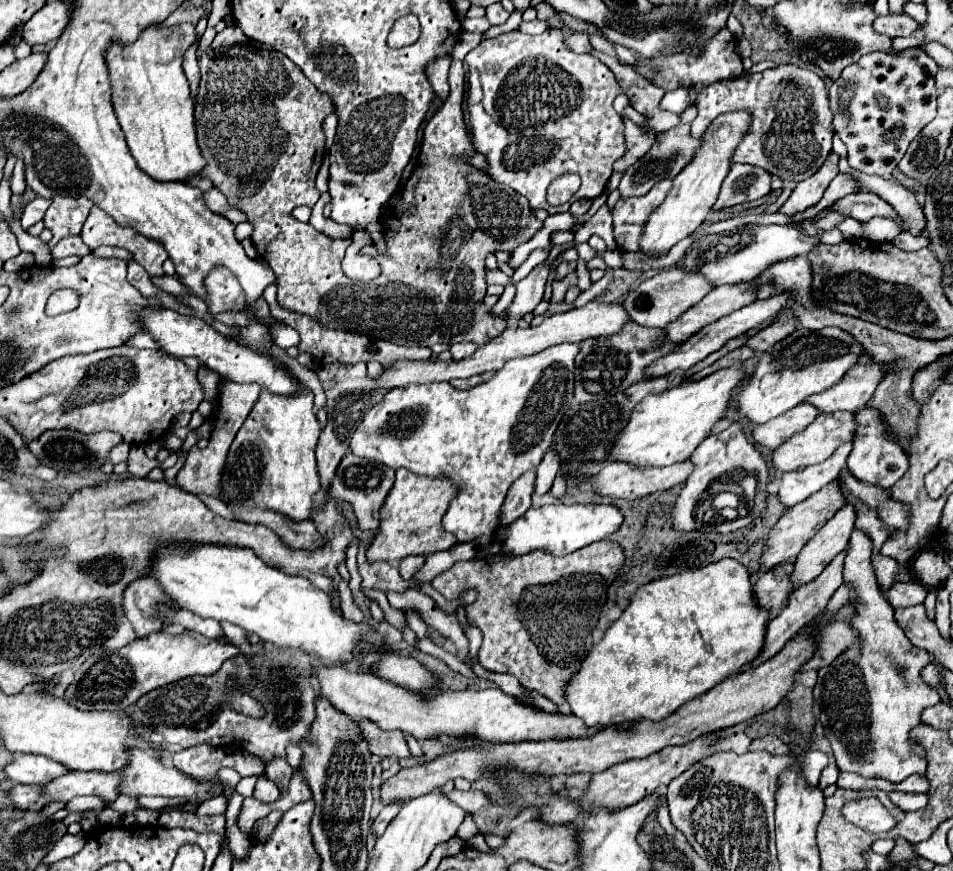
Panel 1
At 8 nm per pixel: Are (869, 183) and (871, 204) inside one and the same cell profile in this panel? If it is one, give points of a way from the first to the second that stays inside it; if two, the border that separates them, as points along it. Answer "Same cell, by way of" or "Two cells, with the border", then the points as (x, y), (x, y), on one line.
Two cells, with the border (859, 192), (875, 193), (890, 203), (893, 210), (896, 210), (897, 214), (900, 215), (901, 220), (906, 222), (906, 230)

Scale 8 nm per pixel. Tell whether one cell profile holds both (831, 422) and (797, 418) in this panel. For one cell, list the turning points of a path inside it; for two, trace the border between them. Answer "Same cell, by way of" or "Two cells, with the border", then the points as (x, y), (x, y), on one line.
Two cells, with the border (784, 443), (785, 440), (790, 439), (796, 433), (804, 431), (809, 424), (816, 420), (816, 417), (821, 412)

